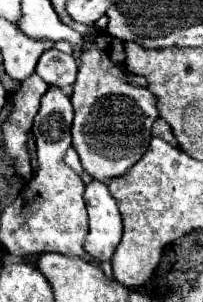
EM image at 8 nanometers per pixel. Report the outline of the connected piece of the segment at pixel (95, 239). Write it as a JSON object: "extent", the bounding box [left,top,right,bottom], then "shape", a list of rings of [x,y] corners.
{"extent":[84,180,122,262],"shape":[[[92,180],[86,186],[84,200],[90,216],[90,232],[84,248],[98,262],[110,260],[122,238],[122,216],[118,204],[106,184],[98,180]]]}

